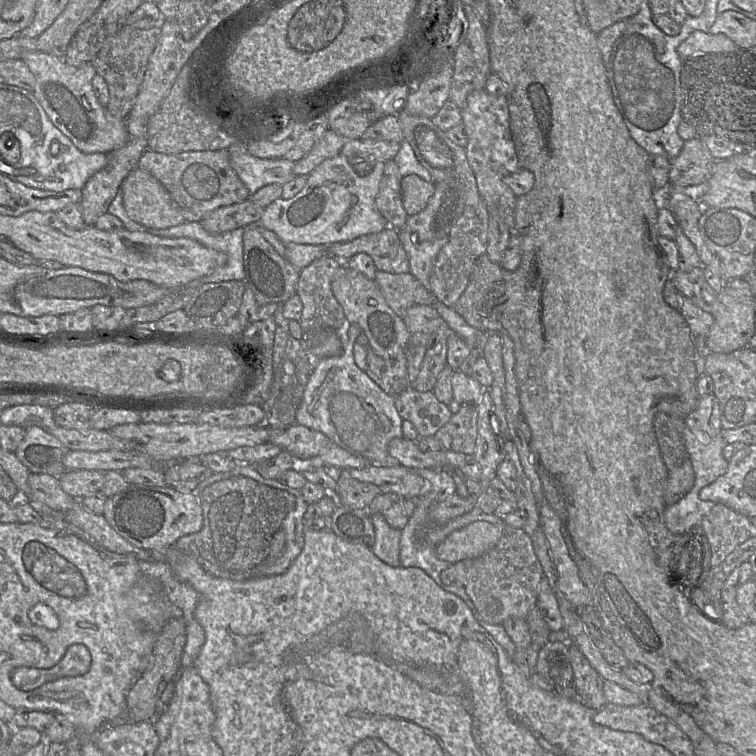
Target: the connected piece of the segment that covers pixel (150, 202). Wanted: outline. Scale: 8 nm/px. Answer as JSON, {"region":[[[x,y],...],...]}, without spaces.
{"region":[[[135,167],[123,180],[120,191],[127,215],[138,224],[163,229],[185,222],[180,207],[149,172]]]}

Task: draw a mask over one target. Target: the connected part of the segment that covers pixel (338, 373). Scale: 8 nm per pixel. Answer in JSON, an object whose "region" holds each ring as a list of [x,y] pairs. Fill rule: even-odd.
{"region":[[[345,318],[343,326],[335,331],[342,344],[342,353],[313,361],[295,423],[322,432],[351,454],[366,458],[371,465],[393,465],[388,444],[393,438],[403,437],[404,421],[396,408],[396,400],[384,392],[354,360],[353,347],[362,333],[361,328]]]}

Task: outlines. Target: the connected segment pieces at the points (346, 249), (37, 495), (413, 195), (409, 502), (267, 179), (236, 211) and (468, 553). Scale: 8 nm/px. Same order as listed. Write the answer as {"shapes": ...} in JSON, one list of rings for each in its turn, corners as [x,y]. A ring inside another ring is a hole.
{"shapes":[[[[387,226],[384,230],[360,236],[351,241],[327,245],[326,255],[345,262],[358,253],[368,254],[379,271],[403,274],[410,271],[410,262],[398,230]]],[[[30,473],[29,500],[42,502],[62,513],[70,510],[76,501],[80,501],[64,492],[61,488],[59,477],[46,473]]],[[[410,174],[402,178],[401,190],[404,209],[411,216],[426,208],[435,193],[435,184]]],[[[382,492],[373,499],[366,510],[369,515],[382,514],[392,528],[402,530],[411,518],[415,507],[416,499]]],[[[235,144],[229,148],[230,163],[250,194],[268,184],[283,185],[292,180],[295,162],[285,158],[263,159]]],[[[250,199],[243,202],[222,206],[207,214],[201,221],[204,229],[211,234],[220,234],[247,225],[257,225],[264,208]]],[[[484,521],[470,523],[453,531],[435,546],[437,557],[451,564],[477,558],[493,548],[503,535],[503,529]]]]}

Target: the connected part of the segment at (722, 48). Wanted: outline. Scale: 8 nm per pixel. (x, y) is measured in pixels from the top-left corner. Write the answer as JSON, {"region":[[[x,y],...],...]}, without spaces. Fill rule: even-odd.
{"region":[[[696,30],[678,47],[680,57],[687,58],[694,54],[733,52],[740,48],[724,34],[712,34]]]}

